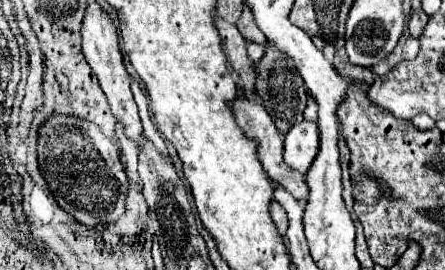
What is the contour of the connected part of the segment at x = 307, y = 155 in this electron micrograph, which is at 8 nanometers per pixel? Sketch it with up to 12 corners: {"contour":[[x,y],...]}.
{"contour":[[318,123],[286,133],[284,161],[306,175],[318,155]]}

